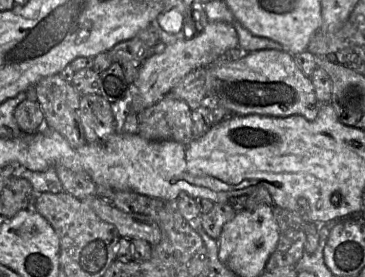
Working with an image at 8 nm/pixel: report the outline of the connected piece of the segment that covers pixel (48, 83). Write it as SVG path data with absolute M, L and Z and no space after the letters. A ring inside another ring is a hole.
M55 74L42 78L33 87L44 114L44 126L58 131L73 148L85 145L87 141L78 116L81 94L74 86Z

